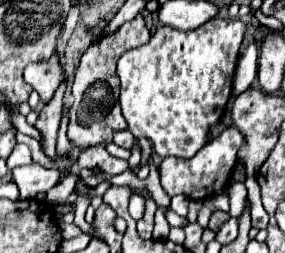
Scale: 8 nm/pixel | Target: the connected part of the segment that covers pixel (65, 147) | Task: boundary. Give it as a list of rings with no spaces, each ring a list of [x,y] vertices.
[[[69,105],[63,107],[63,119],[61,119],[59,137],[57,137],[57,155],[59,157],[67,157],[69,153],[73,153],[73,145],[71,145],[71,141],[67,141],[67,111],[69,111]]]

